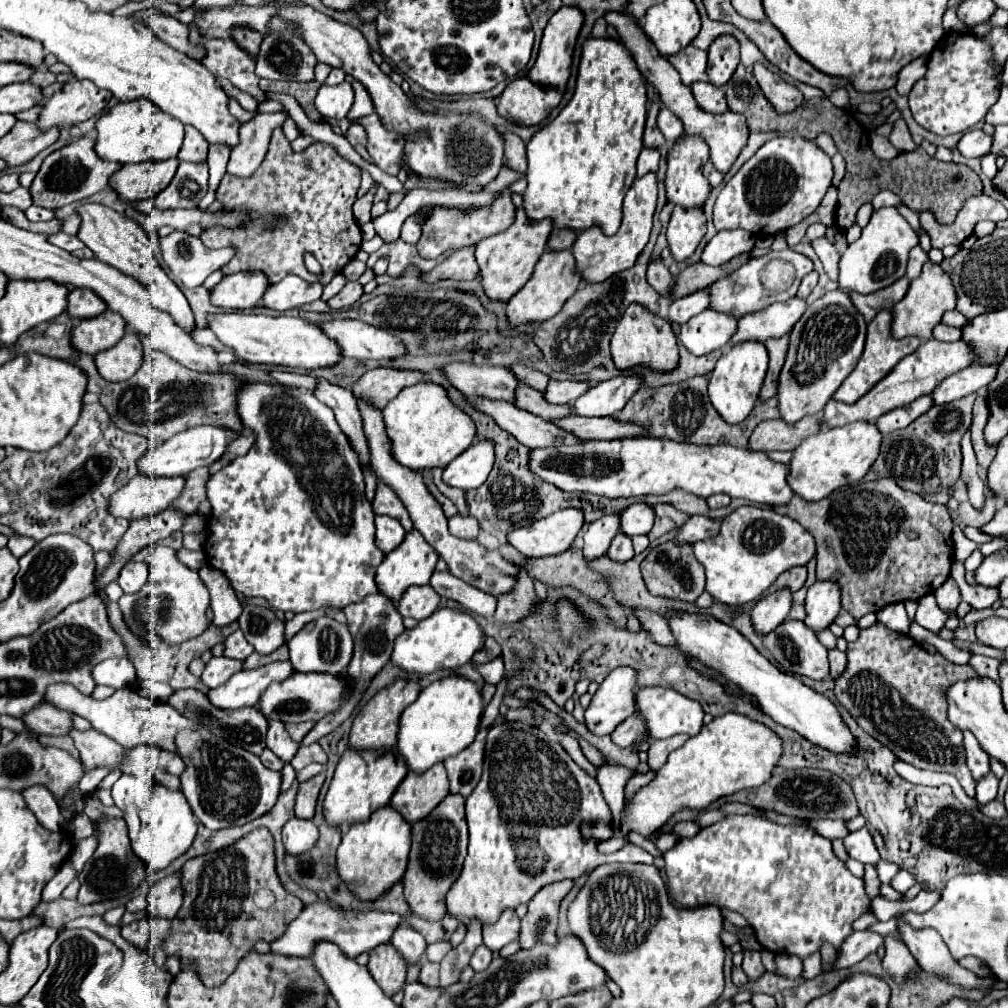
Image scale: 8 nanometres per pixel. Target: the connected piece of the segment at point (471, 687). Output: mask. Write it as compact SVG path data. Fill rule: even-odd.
M463 676L441 678L423 688L419 692L419 698L411 706L407 706L405 712L401 714L397 752L403 756L411 772L423 774L433 764L457 756L475 740L481 712L483 712L483 700L481 690L475 686L475 682Z

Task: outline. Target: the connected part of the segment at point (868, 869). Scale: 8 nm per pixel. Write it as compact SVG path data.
M865 866L865 890L867 890L867 896L875 898L879 894L879 886L881 886L881 880L877 876L875 866Z

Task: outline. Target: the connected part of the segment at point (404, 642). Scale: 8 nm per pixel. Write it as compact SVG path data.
M439 608L429 618L421 620L415 628L405 630L401 636L397 636L391 664L413 674L431 674L441 668L451 670L471 662L471 656L483 646L483 640L485 636L481 628L469 614L451 608Z

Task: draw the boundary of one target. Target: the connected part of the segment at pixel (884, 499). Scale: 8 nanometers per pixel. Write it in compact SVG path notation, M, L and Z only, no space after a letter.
M883 478L875 482L859 482L833 492L817 504L805 504L801 496L793 496L789 504L775 506L781 512L807 528L817 540L817 578L835 580L841 584L841 604L859 620L867 612L877 612L887 604L919 600L933 594L951 572L953 564L953 520L943 504L927 502L923 496L903 490L895 480Z

